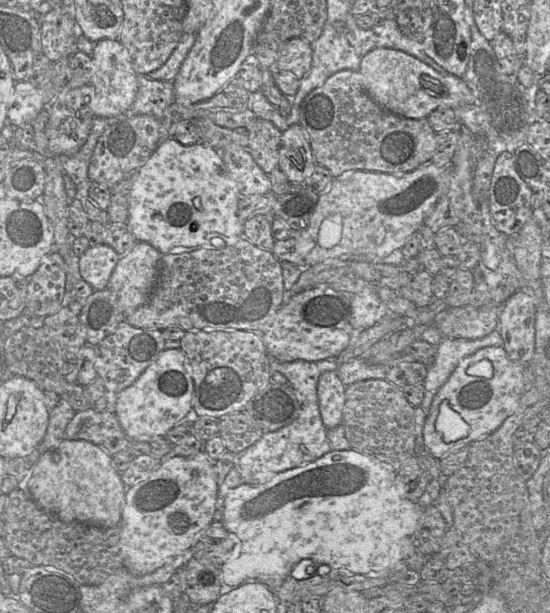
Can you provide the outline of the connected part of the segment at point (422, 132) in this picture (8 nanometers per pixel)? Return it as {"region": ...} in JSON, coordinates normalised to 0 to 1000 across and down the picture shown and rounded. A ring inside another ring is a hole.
{"region":[[[651,114],[615,116],[565,148],[547,168],[545,202],[556,215],[575,266],[595,274],[607,290],[635,277],[740,282],[782,264],[793,241],[793,215],[778,194],[735,192],[693,175],[667,150]]]}

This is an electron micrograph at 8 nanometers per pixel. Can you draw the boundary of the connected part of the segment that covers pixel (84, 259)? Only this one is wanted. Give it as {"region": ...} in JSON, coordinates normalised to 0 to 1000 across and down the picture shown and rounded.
{"region":[[[191,396],[162,403],[144,419],[147,454],[160,460],[171,473],[195,470],[218,419],[204,403]]]}

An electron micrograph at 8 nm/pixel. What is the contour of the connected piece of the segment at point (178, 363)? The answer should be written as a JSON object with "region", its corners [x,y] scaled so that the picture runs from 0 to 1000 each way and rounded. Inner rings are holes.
{"region":[[[298,569],[249,620],[209,644],[207,675],[236,718],[298,713],[349,667],[353,625],[333,573]]]}

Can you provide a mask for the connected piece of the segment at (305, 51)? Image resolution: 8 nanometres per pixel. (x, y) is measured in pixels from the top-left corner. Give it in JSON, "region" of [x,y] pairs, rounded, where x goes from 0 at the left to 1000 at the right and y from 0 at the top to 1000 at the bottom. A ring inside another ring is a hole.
{"region":[[[529,62],[511,77],[498,114],[527,117],[551,129],[565,114],[567,72],[551,62]]]}

